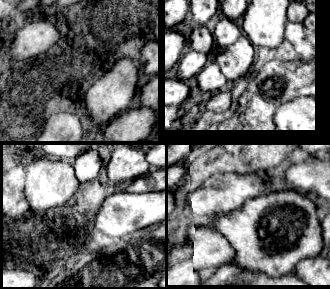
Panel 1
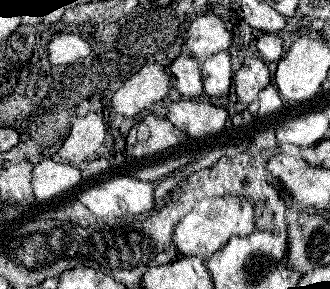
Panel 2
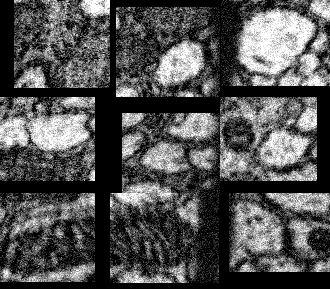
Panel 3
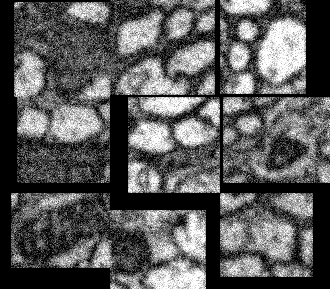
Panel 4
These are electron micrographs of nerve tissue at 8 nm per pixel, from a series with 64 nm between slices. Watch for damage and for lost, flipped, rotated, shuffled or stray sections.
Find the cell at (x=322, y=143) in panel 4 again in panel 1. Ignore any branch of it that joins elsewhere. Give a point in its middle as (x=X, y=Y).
(x=300, y=118)

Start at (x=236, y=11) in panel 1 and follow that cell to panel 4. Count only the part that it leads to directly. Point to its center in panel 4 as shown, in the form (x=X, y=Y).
(x=247, y=31)

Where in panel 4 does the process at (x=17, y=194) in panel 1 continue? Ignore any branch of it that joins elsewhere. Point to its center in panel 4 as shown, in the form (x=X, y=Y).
(x=32, y=123)

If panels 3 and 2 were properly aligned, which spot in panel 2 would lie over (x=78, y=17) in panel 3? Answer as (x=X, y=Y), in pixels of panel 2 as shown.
(x=50, y=61)

